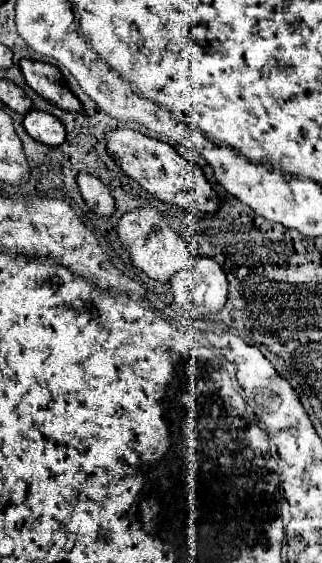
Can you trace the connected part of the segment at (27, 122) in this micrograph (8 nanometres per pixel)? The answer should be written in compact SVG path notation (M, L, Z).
M33 108L31 112L25 114L23 126L31 138L47 146L59 146L65 142L65 128L53 114Z

